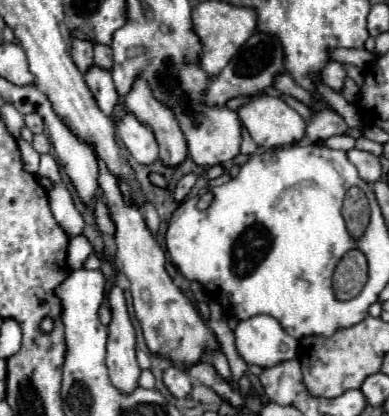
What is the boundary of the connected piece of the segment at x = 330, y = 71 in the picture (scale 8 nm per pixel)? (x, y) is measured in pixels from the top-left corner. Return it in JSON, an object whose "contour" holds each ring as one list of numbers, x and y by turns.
{"contour":[[328,60,328,62,324,64,320,76,322,76,322,80,324,80,330,88,334,88,336,92,340,92,340,90,342,90,342,82,344,82,344,78,346,78,346,70,344,70,344,66,342,66,340,62]]}

